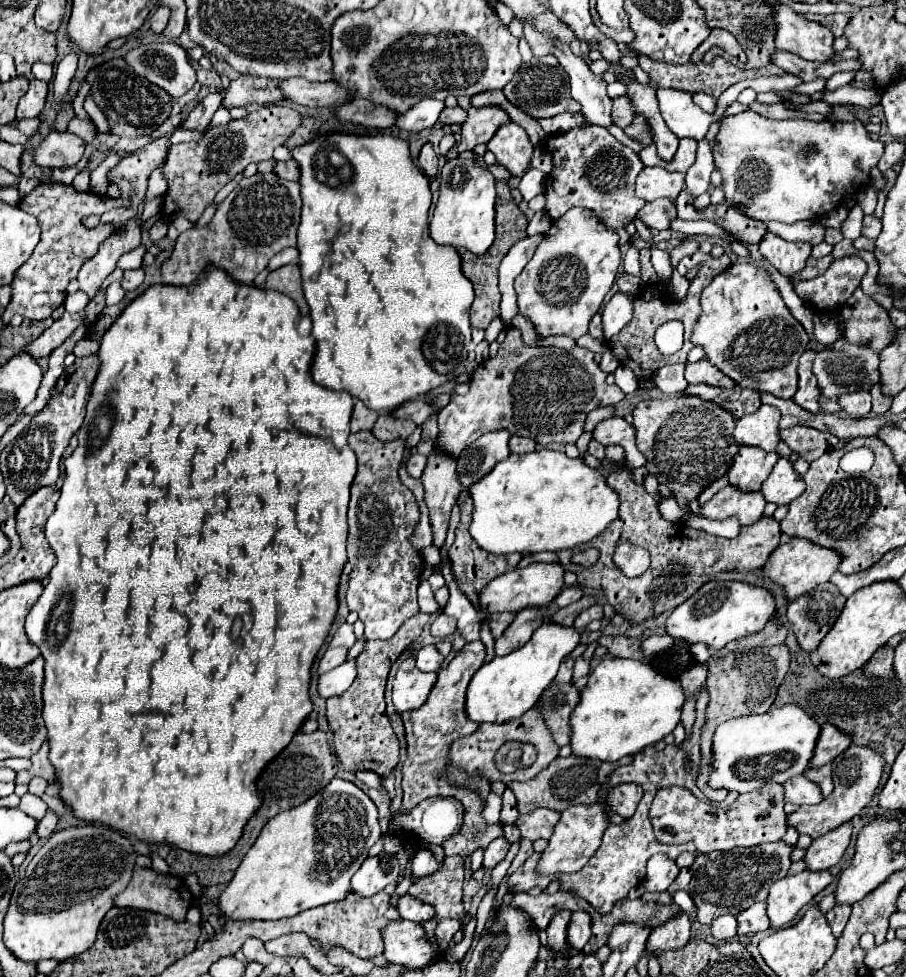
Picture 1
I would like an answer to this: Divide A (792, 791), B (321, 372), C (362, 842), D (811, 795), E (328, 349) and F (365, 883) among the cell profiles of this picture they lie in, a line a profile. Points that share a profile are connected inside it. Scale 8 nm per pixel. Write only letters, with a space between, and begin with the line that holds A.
A D
B E
C
F

